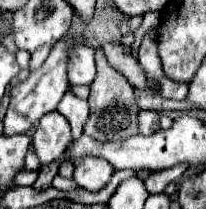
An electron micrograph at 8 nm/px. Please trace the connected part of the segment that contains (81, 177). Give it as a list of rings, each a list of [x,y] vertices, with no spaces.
[[[88,156],[84,160],[78,160],[74,166],[76,166],[74,182],[78,182],[82,188],[92,190],[92,192],[98,192],[104,186],[108,186],[114,174],[114,168],[110,168],[110,164],[102,158]]]

